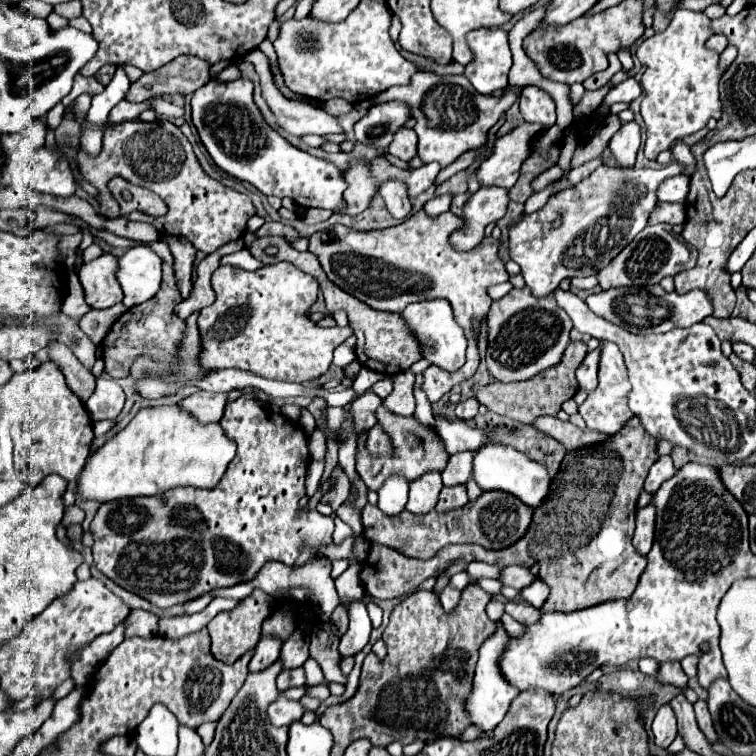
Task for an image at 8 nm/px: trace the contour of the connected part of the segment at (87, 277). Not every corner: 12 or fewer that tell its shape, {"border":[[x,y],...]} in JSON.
{"border":[[102,254],[78,272],[94,310],[122,302],[116,256]]}

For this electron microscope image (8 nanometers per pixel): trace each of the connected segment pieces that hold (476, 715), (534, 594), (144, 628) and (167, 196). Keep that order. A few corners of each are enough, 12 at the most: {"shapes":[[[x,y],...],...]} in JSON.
{"shapes":[[[498,622],[480,648],[464,710],[480,734],[504,720],[516,688],[496,668],[510,636]],[[542,580],[530,584],[522,598],[534,608],[542,608],[550,588]],[[144,610],[126,618],[124,638],[158,634],[158,618]],[[168,120],[106,126],[100,154],[78,150],[108,218],[114,176],[156,192],[160,234],[212,254],[256,208],[204,174]]]}

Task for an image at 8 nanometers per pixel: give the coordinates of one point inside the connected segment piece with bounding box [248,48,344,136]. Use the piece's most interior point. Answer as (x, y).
(298, 119)

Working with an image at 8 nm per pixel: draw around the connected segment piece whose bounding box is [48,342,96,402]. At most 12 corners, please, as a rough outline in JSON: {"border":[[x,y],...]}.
{"border":[[48,346],[50,360],[60,366],[70,388],[82,402],[96,388],[92,372],[68,346]]}

